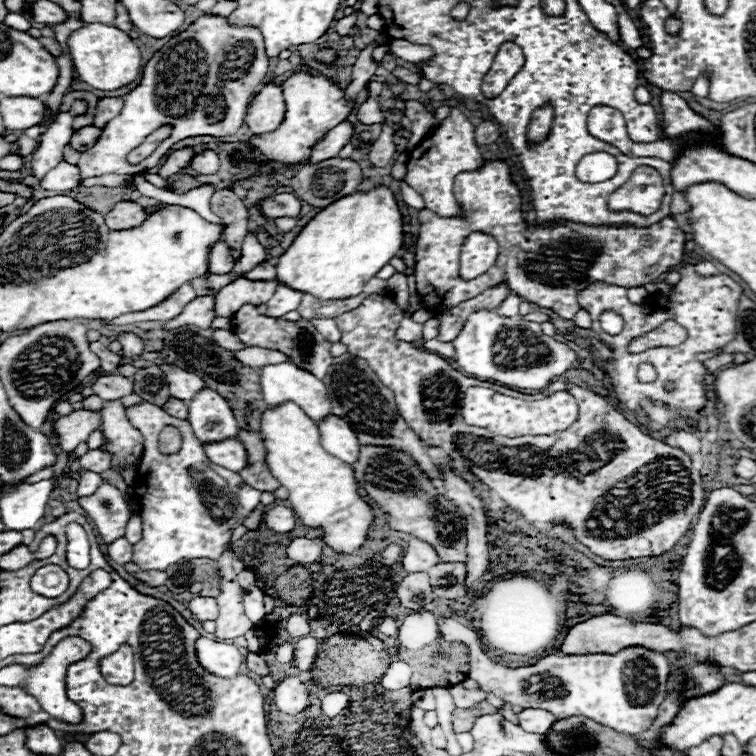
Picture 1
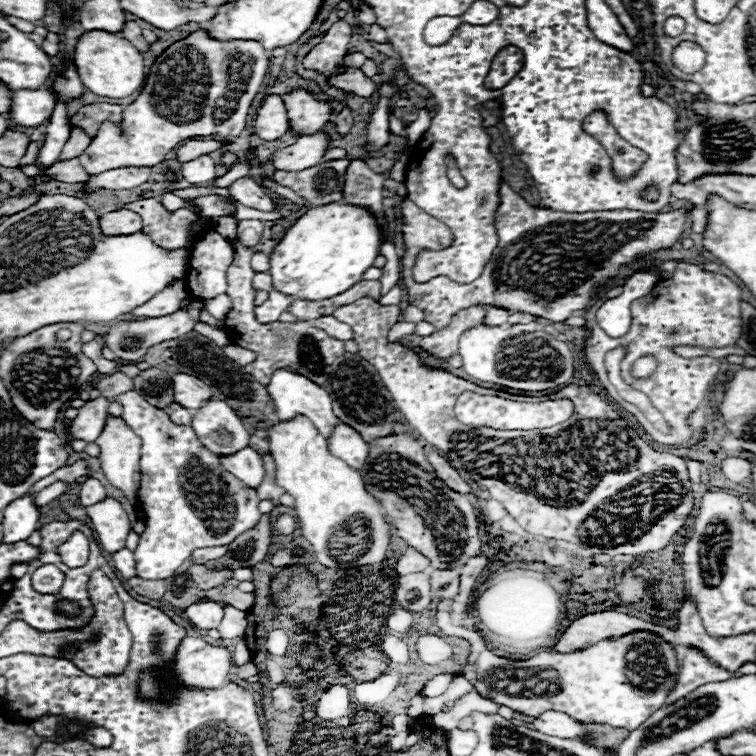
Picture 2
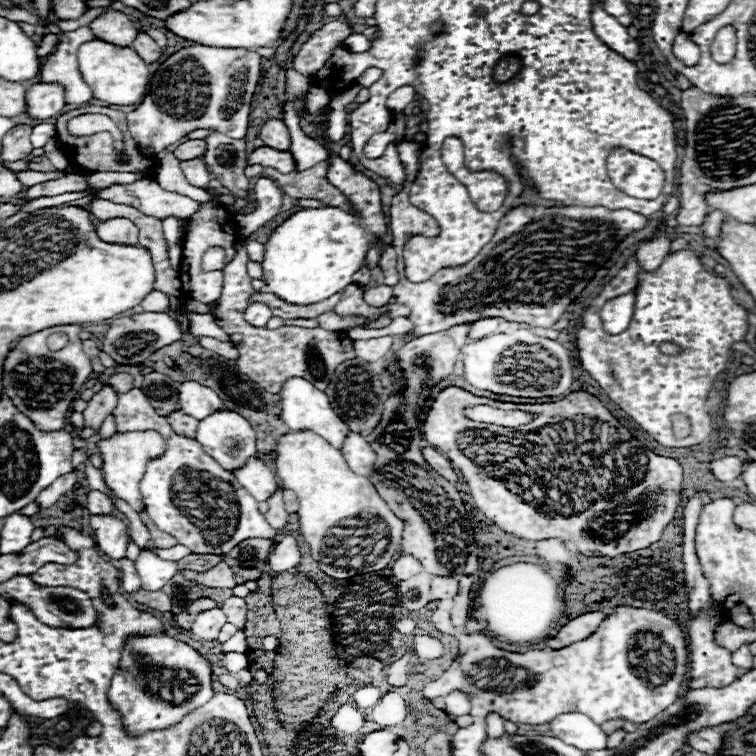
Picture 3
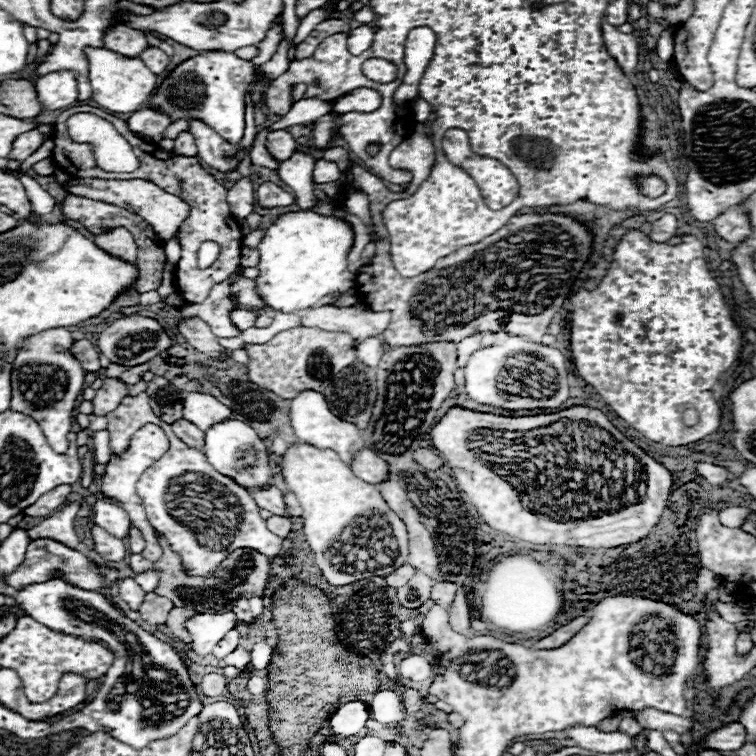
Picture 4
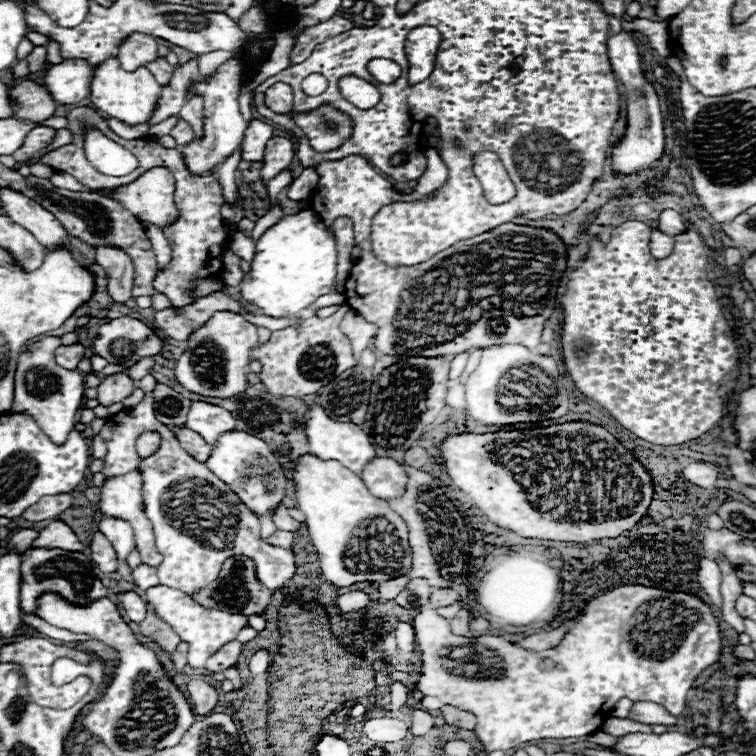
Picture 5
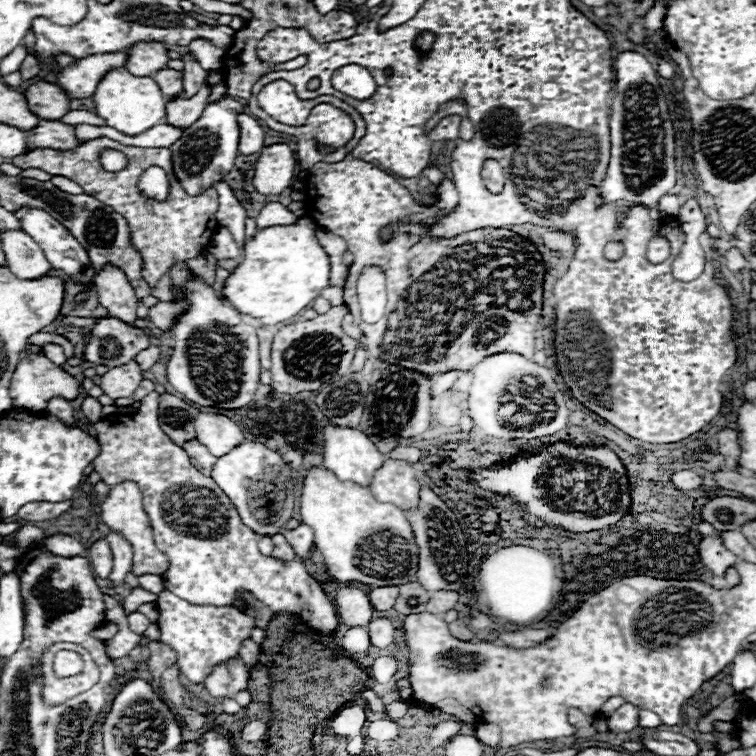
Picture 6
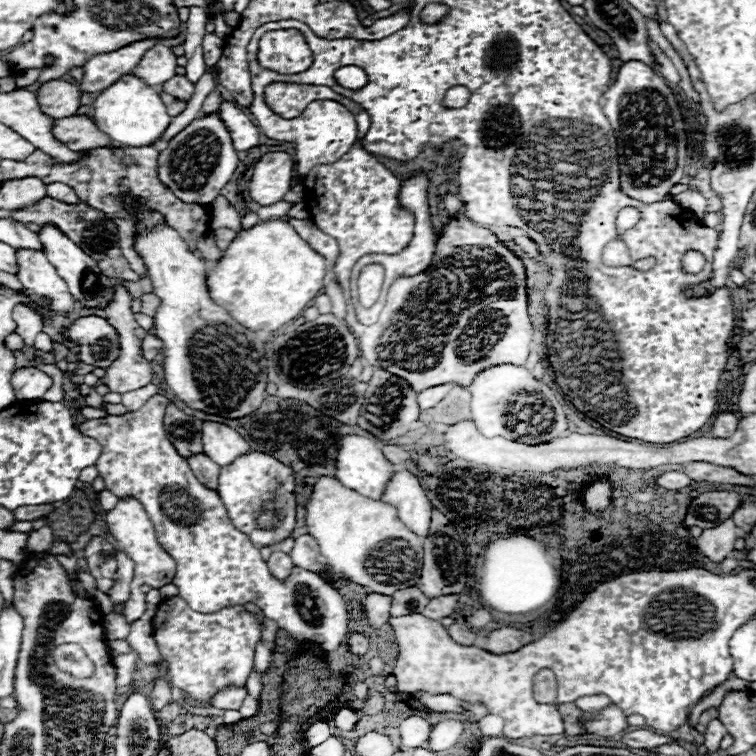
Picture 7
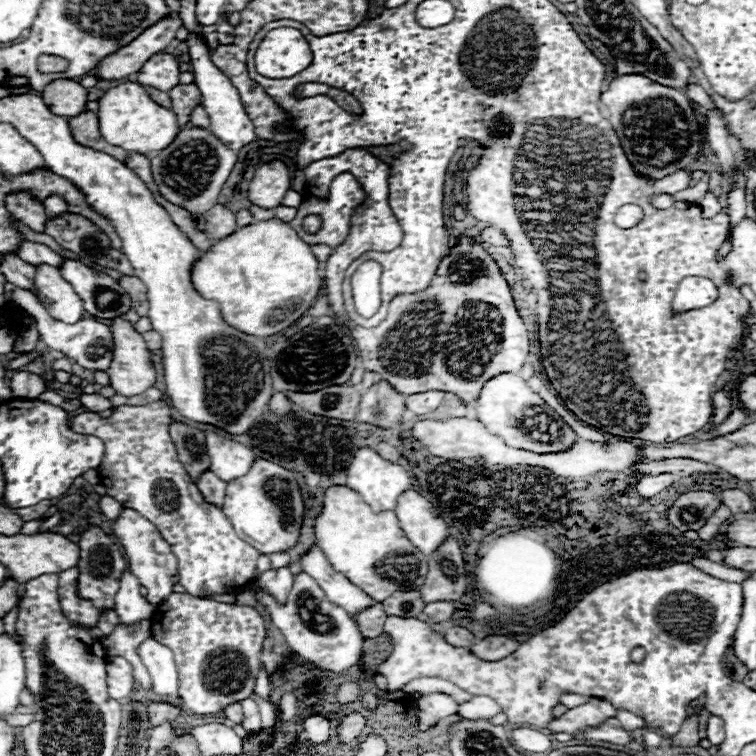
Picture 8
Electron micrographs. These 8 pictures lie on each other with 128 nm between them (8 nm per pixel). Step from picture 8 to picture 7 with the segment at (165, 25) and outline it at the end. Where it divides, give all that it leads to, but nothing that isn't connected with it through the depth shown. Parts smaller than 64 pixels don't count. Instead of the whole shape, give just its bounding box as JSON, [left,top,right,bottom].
[78,38,160,92]

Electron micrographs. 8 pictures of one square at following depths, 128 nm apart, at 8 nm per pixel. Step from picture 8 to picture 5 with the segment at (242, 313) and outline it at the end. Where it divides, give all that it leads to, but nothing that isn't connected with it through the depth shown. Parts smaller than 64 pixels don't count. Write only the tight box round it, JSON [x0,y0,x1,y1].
[240,210,336,318]

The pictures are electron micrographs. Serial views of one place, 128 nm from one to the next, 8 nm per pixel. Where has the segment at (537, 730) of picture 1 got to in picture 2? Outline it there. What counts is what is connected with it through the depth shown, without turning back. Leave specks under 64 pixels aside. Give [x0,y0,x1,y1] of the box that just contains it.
[534,712,584,740]

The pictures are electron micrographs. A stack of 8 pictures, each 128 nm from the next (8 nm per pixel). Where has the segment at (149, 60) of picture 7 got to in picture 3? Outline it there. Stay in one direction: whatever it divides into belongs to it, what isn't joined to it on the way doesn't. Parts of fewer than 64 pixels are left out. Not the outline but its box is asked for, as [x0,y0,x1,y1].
[90,6,136,46]

